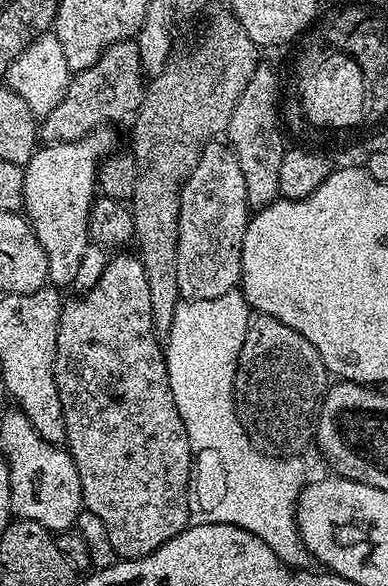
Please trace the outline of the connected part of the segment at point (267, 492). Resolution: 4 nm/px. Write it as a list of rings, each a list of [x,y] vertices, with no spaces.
[[[232,289],[219,298],[181,300],[175,308],[170,334],[164,344],[168,385],[174,394],[175,408],[182,418],[183,428],[190,440],[193,457],[191,473],[190,522],[196,525],[236,525],[262,538],[273,552],[296,544],[300,535],[296,524],[296,504],[307,483],[306,466],[299,455],[269,456],[253,447],[237,417],[233,402],[234,374],[248,333],[252,310],[243,291]]]

